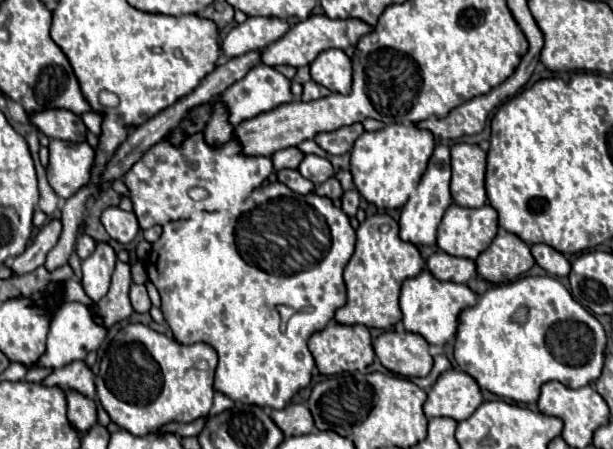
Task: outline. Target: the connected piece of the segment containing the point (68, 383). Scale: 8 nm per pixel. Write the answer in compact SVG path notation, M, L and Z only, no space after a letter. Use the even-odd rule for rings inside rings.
M80 360L80 362L74 362L74 364L68 364L66 368L58 368L58 370L52 370L44 380L42 380L44 386L58 386L62 388L64 392L68 390L74 390L90 400L96 400L96 388L94 388L94 382L92 382L92 370Z

